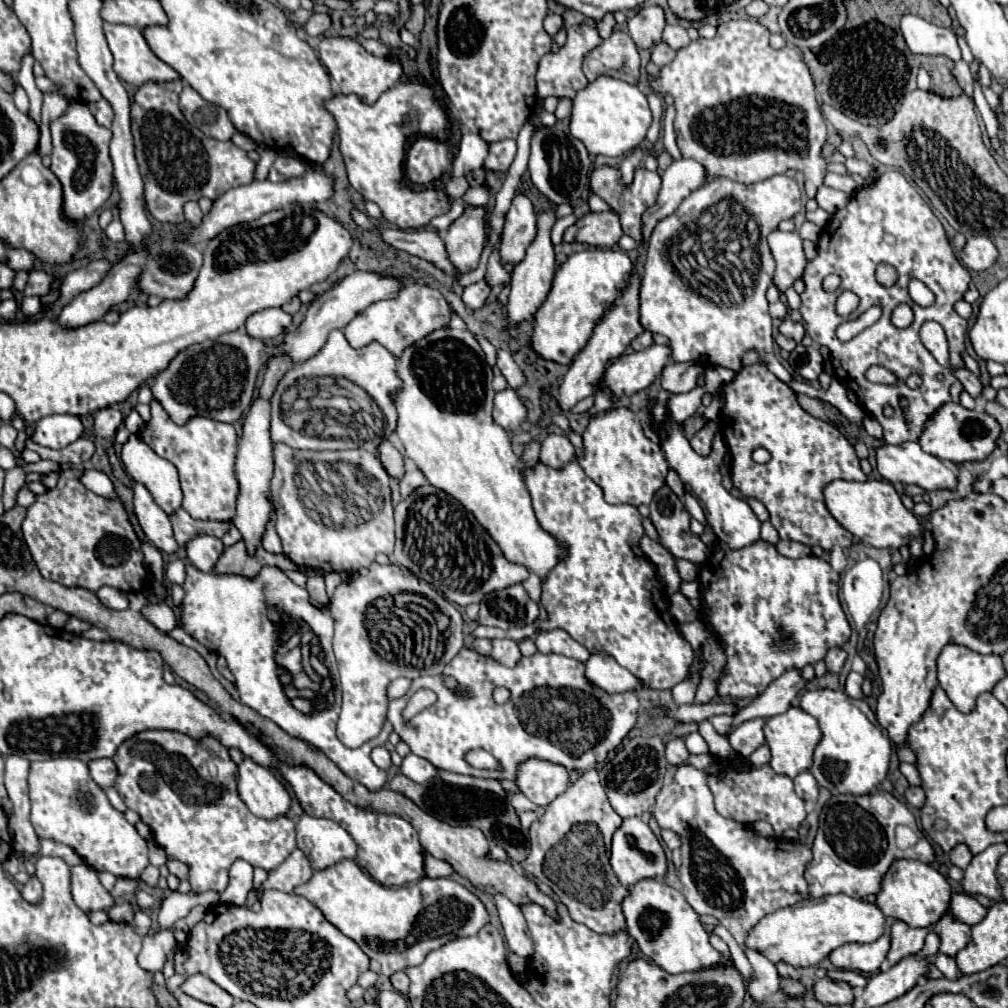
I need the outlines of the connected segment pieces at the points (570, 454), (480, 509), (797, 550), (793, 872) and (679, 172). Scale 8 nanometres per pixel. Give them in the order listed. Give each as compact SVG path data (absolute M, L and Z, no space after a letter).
M548 434L540 442L540 460L550 468L564 468L564 464L574 460L574 446L562 434Z
M454 314L454 322L450 322L448 328L436 330L430 336L418 340L396 360L396 372L402 378L402 388L394 398L398 410L396 434L404 444L406 456L422 470L434 488L448 492L476 516L476 520L490 532L510 562L524 564L530 572L536 572L540 578L544 578L564 556L564 550L550 534L540 528L518 468L520 460L512 450L510 434L492 420L492 368L486 364L484 352L474 334L468 330L464 320Z
M780 540L776 544L776 550L782 554L782 556L788 556L788 558L800 558L800 556L808 556L810 554L810 548L800 544L800 542L792 542L792 540Z
M680 764L672 782L660 790L654 816L660 828L670 828L682 838L680 884L688 904L698 914L718 918L748 956L756 974L754 982L748 984L750 996L760 1002L764 996L776 994L780 990L776 966L760 952L748 950L744 946L744 938L762 916L808 898L804 872L812 862L812 850L798 842L762 838L752 830L752 826L720 816L714 808L714 796L708 788L706 772L690 764Z
M674 160L664 176L662 176L662 188L658 192L656 204L648 208L642 216L642 248L646 246L652 228L660 218L670 216L676 212L676 208L682 204L686 196L690 196L694 190L698 190L706 182L706 172L704 166L698 164L696 160Z

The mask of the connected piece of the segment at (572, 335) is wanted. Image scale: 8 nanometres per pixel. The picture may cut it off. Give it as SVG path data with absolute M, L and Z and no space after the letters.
M589 246L570 254L566 262L556 270L552 292L548 292L548 300L544 300L540 312L536 312L532 320L532 330L528 332L530 348L544 360L570 364L572 358L586 344L592 326L616 300L618 288L624 286L624 278L630 274L630 270L632 260L624 252L620 252L620 249Z

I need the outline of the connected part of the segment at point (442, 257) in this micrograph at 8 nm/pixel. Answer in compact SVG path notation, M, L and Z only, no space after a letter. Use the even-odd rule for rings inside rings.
M386 228L386 230L380 230L380 236L390 246L394 246L398 250L406 250L422 260L428 260L438 270L452 274L454 278L460 278L460 272L456 272L456 268L452 268L444 240L440 238L440 234L436 230L432 230L432 228L422 228L422 230Z

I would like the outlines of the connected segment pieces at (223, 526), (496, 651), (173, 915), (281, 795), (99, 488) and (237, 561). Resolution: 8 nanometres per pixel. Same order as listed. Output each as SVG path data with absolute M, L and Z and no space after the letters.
M176 510L172 516L172 526L174 526L174 538L180 546L184 546L190 538L198 536L198 534L214 534L218 538L222 538L226 534L226 530L230 528L228 522L202 522L202 520L194 520L186 510Z
M504 638L504 640L492 640L492 644L494 644L494 648L492 648L490 656L494 660L498 660L500 664L512 668L512 666L516 666L520 662L522 654L520 654L518 642L514 642L510 638Z
M208 891L200 894L180 894L180 892L170 892L160 906L158 922L160 928L172 926L178 918L186 916L194 906L201 905L205 908L219 904L220 895L215 891Z
M250 758L238 766L238 792L248 810L260 818L278 818L290 808L290 794L282 782Z
M84 470L84 476L82 476L82 482L96 494L100 496L106 496L106 498L116 498L116 492L114 492L114 486L110 482L110 478L98 470Z
M240 540L234 546L224 548L224 552L220 554L220 560L216 562L214 572L218 572L218 574L234 572L234 574L244 574L244 576L252 578L260 572L262 566L276 566L284 572L286 570L298 570L298 566L292 564L292 560L288 560L284 554L266 552L262 546L256 548L254 554L250 554L244 540Z

